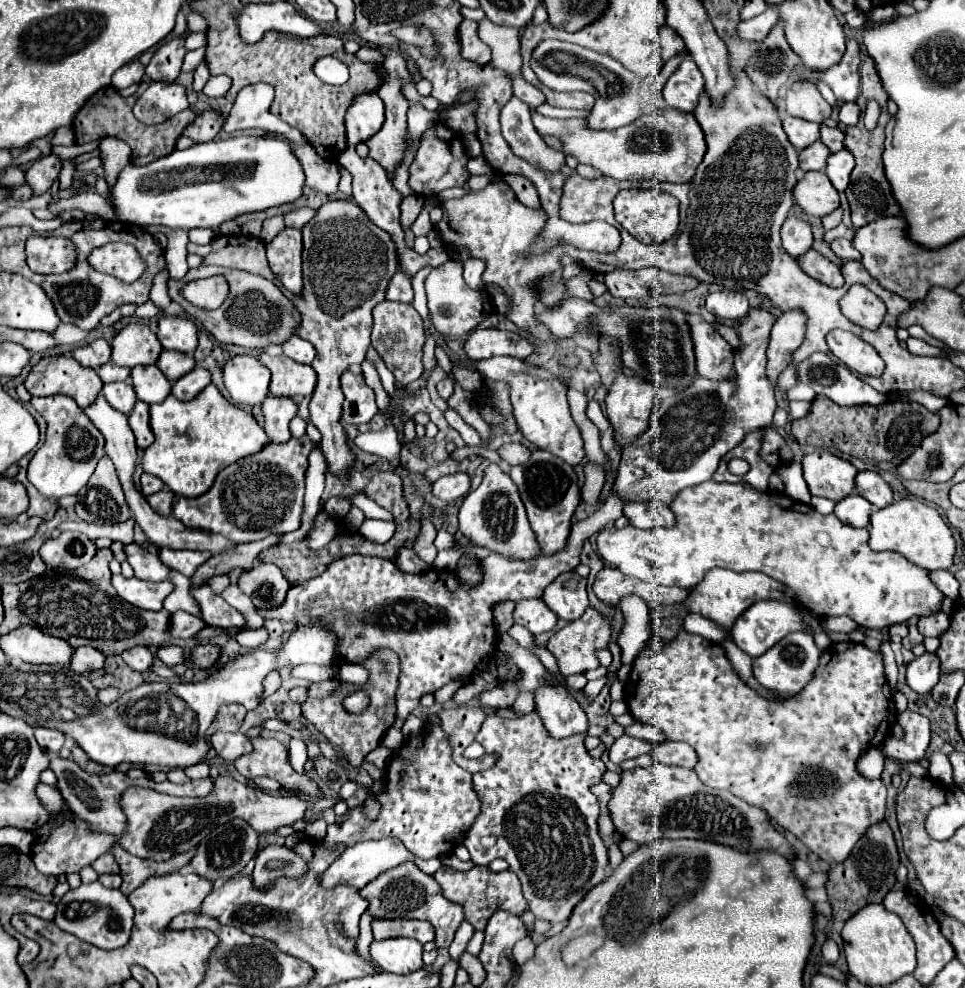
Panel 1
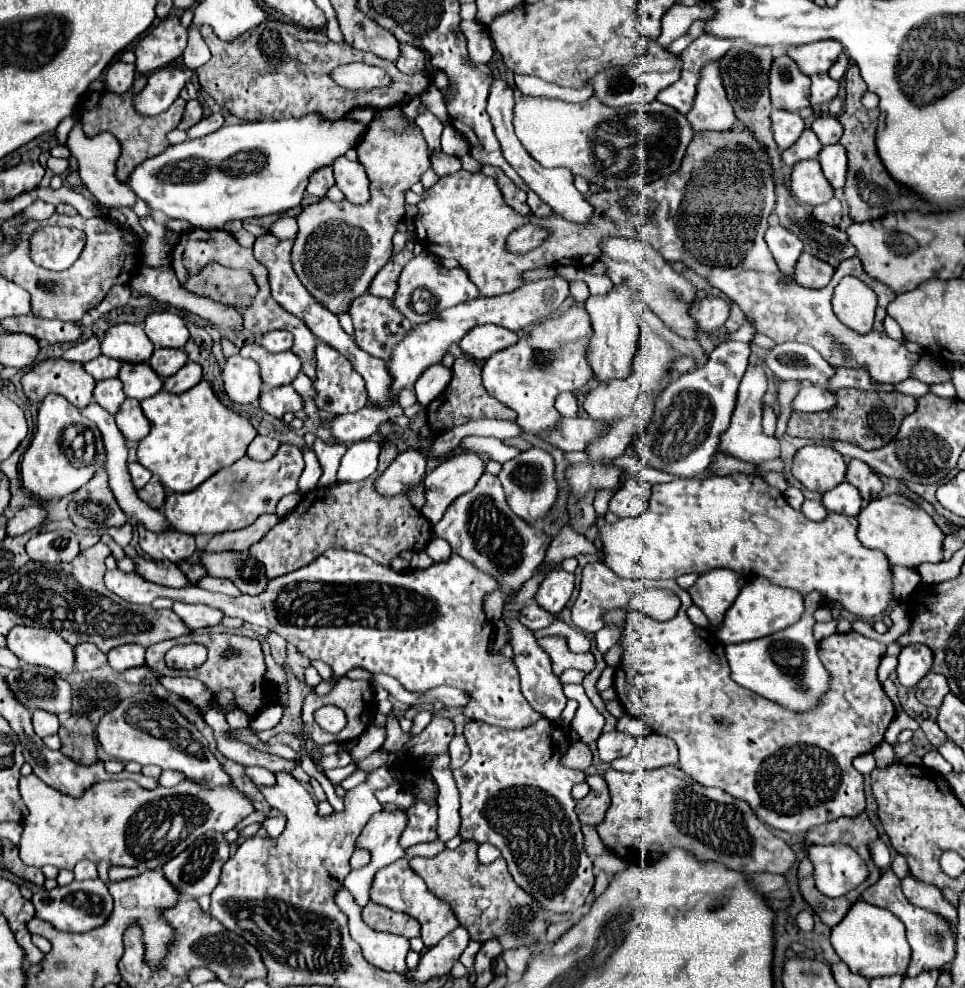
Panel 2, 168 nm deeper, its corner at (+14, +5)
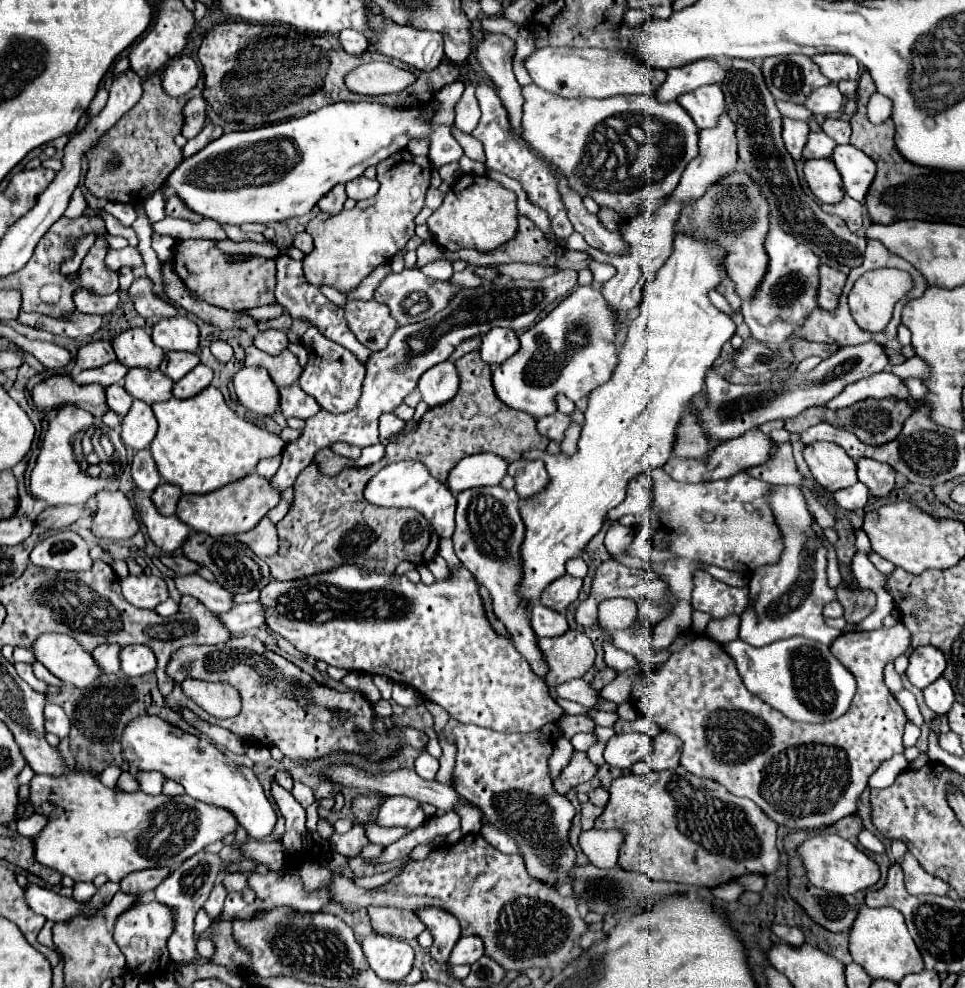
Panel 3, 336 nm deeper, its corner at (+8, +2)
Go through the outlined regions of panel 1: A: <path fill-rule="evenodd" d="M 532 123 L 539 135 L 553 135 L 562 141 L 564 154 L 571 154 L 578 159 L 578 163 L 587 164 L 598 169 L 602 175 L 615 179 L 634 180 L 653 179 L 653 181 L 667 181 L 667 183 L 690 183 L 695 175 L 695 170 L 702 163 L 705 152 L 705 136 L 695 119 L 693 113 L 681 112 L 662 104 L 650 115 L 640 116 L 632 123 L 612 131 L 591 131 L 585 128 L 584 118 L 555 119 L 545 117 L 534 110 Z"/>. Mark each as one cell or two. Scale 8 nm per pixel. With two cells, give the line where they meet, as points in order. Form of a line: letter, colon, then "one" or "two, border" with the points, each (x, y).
A: one

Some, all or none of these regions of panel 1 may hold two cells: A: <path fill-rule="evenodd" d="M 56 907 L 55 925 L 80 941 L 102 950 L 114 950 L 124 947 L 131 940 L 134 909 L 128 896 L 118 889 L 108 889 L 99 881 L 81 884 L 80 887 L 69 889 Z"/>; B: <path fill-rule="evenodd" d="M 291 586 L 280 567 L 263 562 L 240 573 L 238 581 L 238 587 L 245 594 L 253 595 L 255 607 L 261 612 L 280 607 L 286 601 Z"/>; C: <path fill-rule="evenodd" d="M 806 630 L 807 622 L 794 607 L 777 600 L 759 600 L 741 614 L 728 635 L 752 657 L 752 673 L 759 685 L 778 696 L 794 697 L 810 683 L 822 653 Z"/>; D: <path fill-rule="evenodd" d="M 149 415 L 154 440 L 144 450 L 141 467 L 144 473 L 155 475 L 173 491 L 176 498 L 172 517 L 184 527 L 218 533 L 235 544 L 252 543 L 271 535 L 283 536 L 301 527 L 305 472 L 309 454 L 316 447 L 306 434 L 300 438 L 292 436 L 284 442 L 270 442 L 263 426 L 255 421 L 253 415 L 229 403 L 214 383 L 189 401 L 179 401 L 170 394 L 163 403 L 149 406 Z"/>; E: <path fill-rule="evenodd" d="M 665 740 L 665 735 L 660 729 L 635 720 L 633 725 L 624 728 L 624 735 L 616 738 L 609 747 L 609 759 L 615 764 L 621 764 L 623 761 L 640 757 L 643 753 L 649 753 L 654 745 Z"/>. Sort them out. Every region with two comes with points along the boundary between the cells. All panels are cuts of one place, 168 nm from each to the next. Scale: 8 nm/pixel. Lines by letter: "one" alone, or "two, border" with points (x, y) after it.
A: one
B: one
C: two, border (804, 631), (789, 632), (767, 650), (752, 659)
D: two, border (270, 442), (256, 452), (227, 464), (216, 475), (210, 487), (198, 496), (176, 496)
E: two, border (624, 734), (647, 740), (653, 745)

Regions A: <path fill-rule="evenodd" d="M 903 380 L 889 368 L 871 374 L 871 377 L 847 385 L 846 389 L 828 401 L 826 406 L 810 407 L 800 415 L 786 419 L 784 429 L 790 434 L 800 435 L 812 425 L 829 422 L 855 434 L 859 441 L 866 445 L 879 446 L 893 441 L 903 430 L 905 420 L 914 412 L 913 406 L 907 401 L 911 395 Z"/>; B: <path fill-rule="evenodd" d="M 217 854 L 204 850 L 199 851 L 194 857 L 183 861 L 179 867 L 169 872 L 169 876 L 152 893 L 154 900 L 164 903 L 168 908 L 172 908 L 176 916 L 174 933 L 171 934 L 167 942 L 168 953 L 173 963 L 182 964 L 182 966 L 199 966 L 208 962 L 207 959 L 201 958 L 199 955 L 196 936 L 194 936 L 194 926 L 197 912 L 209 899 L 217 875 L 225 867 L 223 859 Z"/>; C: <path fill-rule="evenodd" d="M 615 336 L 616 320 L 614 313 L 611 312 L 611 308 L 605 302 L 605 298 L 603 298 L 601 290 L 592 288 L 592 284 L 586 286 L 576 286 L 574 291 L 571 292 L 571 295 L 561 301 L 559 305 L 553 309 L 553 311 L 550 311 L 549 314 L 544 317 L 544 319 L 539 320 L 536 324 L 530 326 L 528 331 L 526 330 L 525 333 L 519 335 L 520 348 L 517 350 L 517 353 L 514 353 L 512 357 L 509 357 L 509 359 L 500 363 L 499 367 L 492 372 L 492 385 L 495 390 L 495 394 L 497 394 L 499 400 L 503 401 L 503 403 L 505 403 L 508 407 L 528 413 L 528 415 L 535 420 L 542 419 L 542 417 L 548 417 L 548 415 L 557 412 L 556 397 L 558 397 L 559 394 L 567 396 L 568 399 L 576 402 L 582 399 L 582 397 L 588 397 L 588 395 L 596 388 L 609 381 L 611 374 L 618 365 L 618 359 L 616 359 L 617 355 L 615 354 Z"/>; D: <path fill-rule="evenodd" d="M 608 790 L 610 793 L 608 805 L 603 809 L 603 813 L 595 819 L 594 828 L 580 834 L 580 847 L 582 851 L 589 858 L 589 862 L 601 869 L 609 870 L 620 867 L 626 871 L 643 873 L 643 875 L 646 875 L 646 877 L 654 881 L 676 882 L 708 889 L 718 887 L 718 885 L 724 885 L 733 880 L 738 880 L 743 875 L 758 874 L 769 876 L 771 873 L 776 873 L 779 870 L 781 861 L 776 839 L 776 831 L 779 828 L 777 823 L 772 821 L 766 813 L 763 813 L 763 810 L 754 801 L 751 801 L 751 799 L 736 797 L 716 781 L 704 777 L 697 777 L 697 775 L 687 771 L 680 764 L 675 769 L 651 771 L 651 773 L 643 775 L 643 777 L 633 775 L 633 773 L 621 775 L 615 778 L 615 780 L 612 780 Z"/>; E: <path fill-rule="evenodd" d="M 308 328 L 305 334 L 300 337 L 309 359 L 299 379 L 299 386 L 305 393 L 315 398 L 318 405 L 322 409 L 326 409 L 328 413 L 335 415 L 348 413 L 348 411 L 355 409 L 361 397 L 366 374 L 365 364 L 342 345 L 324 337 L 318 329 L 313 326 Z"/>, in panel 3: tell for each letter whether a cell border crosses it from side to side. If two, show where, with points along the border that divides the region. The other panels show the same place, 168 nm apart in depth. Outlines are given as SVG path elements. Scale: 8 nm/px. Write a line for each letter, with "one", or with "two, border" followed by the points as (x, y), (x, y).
A: two, border (906, 400), (894, 397), (868, 397), (839, 409), (830, 409), (825, 406)
B: one
C: one
D: two, border (594, 828), (617, 829), (623, 835), (623, 840), (617, 851), (617, 864), (619, 866)
E: one

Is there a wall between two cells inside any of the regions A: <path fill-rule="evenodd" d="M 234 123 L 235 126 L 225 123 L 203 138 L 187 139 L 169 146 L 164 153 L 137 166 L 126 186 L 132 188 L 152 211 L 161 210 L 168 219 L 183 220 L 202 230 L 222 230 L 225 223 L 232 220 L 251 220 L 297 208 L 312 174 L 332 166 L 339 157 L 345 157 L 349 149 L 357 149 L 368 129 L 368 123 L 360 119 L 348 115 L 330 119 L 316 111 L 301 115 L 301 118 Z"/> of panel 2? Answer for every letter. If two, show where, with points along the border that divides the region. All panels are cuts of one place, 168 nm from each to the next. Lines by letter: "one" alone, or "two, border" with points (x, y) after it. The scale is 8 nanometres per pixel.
A: one

